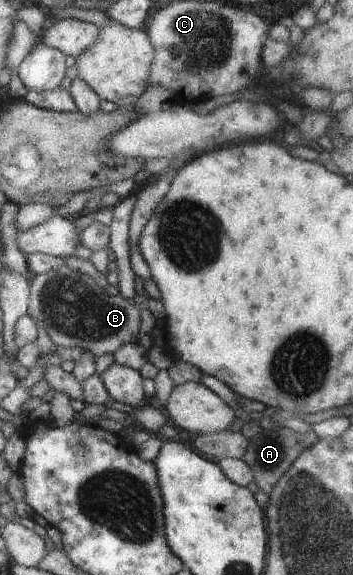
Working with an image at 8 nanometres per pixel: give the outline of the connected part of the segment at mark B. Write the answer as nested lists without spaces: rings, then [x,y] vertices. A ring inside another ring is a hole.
[[[65,264],[29,277],[27,314],[46,326],[46,334],[55,346],[80,348],[98,358],[102,354],[113,354],[118,345],[127,343],[138,333],[138,306],[120,294],[106,294],[103,284],[96,279]]]

